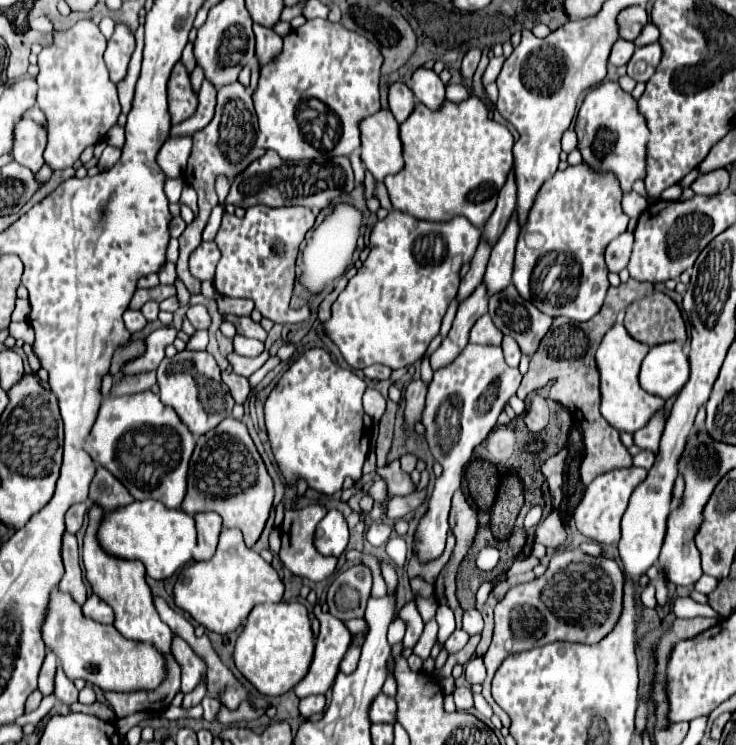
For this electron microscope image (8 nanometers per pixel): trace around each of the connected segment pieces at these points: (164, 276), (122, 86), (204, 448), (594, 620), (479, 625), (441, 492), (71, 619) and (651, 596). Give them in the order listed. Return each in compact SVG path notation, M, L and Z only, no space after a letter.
M166 262L166 264L160 268L158 276L160 276L160 282L162 282L162 284L174 284L174 280L176 280L176 264Z
M140 26L136 32L136 50L132 54L132 60L130 60L128 65L128 74L126 78L117 84L118 98L120 106L122 106L122 112L128 114L130 112L130 102L134 98L136 80L138 80L138 66L142 62L142 48L144 48L144 28Z
M226 418L220 422L220 426L216 426L216 430L210 430L198 438L190 458L188 494L182 502L182 510L186 514L194 516L206 510L218 512L224 520L224 528L240 528L246 546L252 548L268 520L272 500L272 478L268 476L266 466L248 434L248 428L242 422Z
M560 550L560 552L556 552L548 562L548 570L540 578L534 578L532 582L526 582L526 584L518 584L518 586L514 586L514 588L510 588L506 592L506 596L494 608L496 626L494 626L492 644L490 644L488 652L484 654L484 664L486 664L486 670L488 670L488 676L486 676L484 684L482 684L482 696L492 706L494 714L502 720L502 726L508 728L510 718L498 704L494 704L494 698L490 694L492 676L494 676L496 668L502 664L502 660L512 652L532 650L536 646L550 644L554 640L580 642L580 644L596 644L596 642L600 642L608 632L612 632L616 628L616 622L620 620L622 594L624 594L624 574L622 574L620 566L614 560L604 558L604 556L596 558L596 556L582 554L582 550Z
M476 608L464 612L462 619L463 630L466 630L468 634L478 634L478 632L482 632L482 628L484 628L484 622L482 622L482 616Z
M468 344L448 366L442 366L434 372L434 378L428 388L422 424L426 428L424 438L434 456L442 466L442 476L436 478L434 490L428 496L428 510L420 518L414 534L414 554L420 564L432 562L442 556L448 536L448 512L454 490L460 488L464 466L468 464L472 450L486 440L490 430L496 426L496 418L502 412L504 404L520 386L522 374L518 368L510 368L504 362L500 346L478 346Z
M58 588L52 590L48 614L44 618L44 626L40 632L44 636L44 646L56 654L64 674L70 680L82 678L88 684L100 686L102 690L128 692L154 690L164 678L164 658L152 646L144 642L124 640L124 636L118 634L114 626L106 626L86 618L82 614L82 608L72 600L72 596L60 592Z
M650 581L650 583L644 588L644 590L641 593L641 601L647 608L655 608L657 605L657 600L655 597L655 585L653 581Z

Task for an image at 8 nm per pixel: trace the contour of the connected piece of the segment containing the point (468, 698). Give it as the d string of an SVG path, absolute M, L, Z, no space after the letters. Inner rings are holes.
M458 686L454 690L454 704L456 704L456 710L470 710L474 706L474 700L472 700L472 692L470 688L466 686Z

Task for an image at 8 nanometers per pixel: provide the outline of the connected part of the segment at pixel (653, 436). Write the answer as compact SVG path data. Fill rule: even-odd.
M668 408L658 410L644 428L634 432L634 444L642 450L650 450L658 454L658 444L660 444L660 436L664 432L664 422L668 420L668 414L670 414Z

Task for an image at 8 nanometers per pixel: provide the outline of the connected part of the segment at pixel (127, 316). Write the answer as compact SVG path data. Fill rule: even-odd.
M126 310L124 312L124 324L126 324L128 332L136 334L136 332L140 332L146 326L146 318L138 310Z

